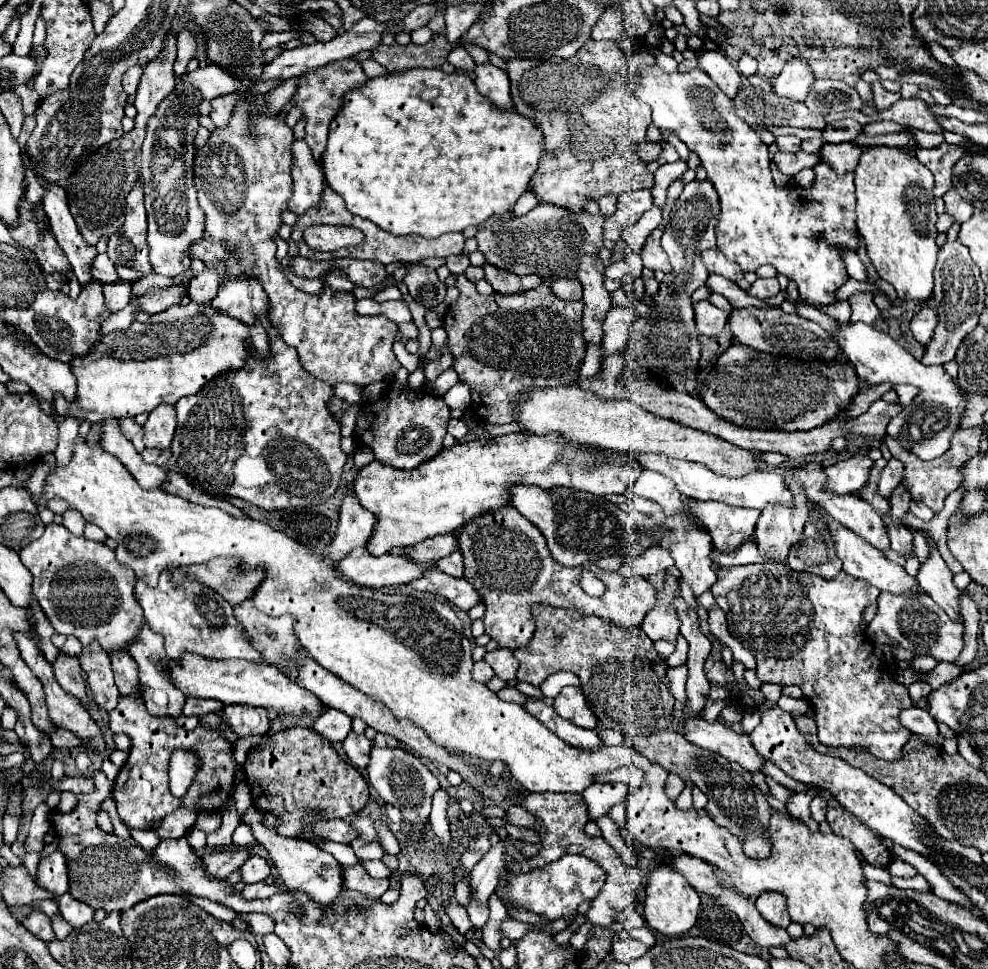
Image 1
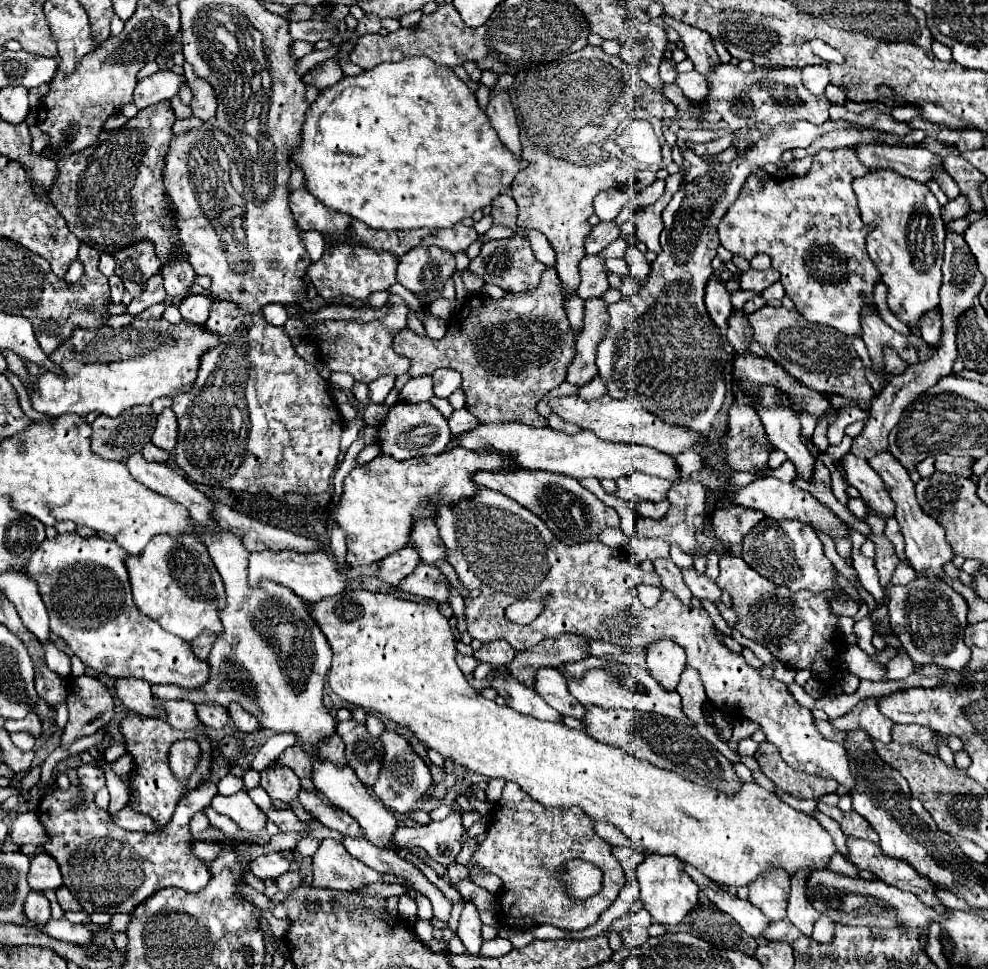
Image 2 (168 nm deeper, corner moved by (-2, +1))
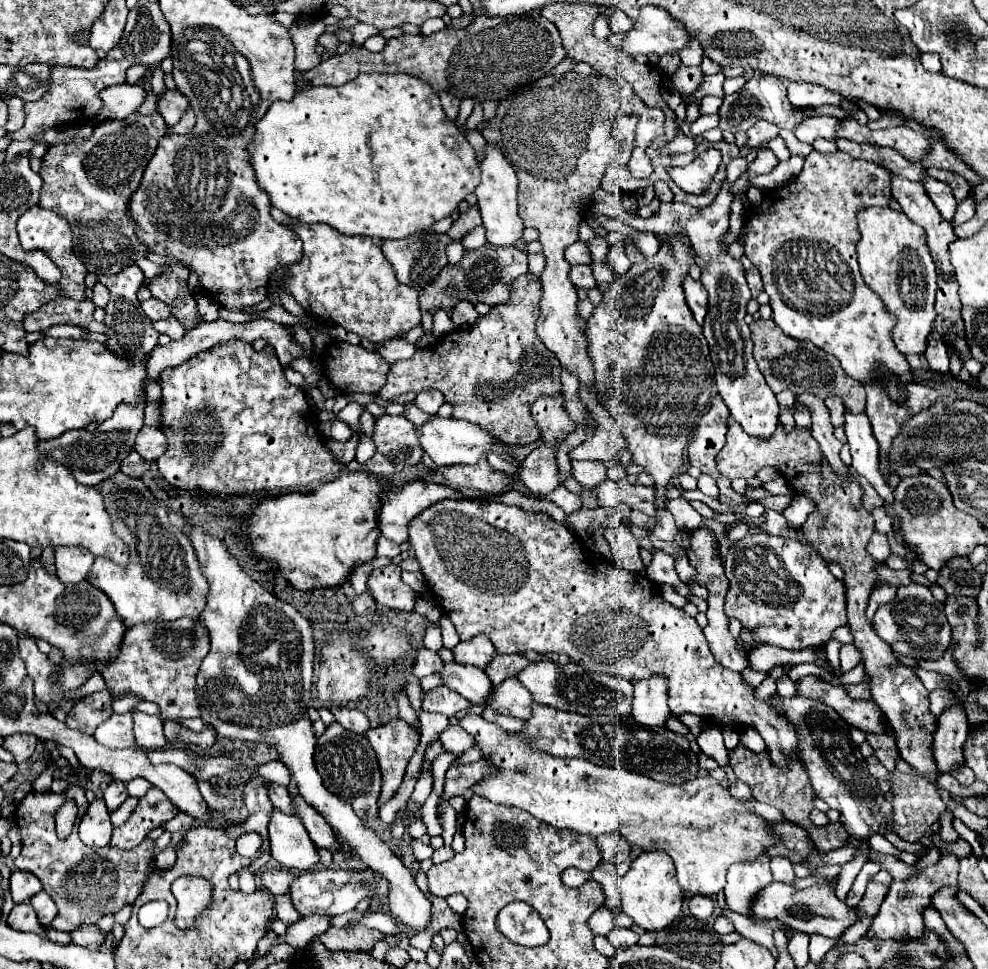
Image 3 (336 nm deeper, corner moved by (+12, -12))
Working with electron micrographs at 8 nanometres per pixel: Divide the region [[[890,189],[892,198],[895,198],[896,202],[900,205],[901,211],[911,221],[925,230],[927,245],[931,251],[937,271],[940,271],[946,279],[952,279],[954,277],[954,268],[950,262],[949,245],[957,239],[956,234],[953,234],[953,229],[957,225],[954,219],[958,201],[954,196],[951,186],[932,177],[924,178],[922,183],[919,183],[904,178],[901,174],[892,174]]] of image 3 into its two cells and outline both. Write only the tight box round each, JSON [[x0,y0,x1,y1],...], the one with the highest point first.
[[890,174,957,279],[922,177,958,228]]

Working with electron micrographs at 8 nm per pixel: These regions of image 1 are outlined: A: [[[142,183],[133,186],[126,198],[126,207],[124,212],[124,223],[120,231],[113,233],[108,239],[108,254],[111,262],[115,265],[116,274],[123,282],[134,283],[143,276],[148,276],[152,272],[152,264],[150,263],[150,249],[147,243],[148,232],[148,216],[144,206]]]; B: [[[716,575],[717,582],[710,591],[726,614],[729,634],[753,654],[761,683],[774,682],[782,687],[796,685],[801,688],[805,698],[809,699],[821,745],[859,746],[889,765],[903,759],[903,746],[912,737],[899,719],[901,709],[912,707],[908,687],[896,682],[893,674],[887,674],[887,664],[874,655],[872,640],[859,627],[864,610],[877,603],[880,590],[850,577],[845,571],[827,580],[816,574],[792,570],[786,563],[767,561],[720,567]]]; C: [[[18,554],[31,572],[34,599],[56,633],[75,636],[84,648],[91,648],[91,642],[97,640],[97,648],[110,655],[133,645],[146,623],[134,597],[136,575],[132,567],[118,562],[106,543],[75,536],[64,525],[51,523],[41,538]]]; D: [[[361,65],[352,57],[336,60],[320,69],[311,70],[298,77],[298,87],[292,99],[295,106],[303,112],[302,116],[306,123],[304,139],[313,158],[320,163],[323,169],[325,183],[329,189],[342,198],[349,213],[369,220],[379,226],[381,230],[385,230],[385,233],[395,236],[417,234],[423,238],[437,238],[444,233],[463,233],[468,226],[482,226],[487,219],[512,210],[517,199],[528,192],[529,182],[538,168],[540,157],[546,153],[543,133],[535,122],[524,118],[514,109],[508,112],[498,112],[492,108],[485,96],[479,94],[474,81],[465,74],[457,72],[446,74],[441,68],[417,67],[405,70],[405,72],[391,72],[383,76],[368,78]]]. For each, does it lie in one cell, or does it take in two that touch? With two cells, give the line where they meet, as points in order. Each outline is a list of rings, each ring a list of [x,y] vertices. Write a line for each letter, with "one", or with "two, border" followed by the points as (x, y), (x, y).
A: one
B: one
C: one
D: two, border (368, 78), (342, 96), (342, 102), (328, 123), (326, 142), (319, 161)

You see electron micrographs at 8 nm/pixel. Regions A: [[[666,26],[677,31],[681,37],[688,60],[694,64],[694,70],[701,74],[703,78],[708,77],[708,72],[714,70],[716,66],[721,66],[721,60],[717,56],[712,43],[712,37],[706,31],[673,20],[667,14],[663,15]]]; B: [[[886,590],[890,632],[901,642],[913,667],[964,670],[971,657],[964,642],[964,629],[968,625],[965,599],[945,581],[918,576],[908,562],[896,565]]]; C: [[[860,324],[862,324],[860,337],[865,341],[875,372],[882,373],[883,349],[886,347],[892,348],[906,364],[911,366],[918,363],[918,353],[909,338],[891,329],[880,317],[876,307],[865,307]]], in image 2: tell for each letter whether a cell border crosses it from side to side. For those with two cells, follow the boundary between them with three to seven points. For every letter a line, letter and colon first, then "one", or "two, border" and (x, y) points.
A: one
B: two, border (917, 576), (905, 584), (890, 584)
C: one

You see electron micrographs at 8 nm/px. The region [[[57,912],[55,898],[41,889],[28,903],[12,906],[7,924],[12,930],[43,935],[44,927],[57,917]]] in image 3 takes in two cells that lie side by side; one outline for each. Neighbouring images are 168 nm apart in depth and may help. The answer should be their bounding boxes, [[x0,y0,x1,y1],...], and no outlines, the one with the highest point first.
[[29,889,57,927],[7,902,45,934]]

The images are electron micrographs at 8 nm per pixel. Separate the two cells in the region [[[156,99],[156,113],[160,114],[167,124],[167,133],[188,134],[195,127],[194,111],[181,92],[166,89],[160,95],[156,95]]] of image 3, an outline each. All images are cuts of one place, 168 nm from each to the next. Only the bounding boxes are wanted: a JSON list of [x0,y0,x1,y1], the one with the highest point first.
[[156,89,190,127],[167,107,196,134]]

